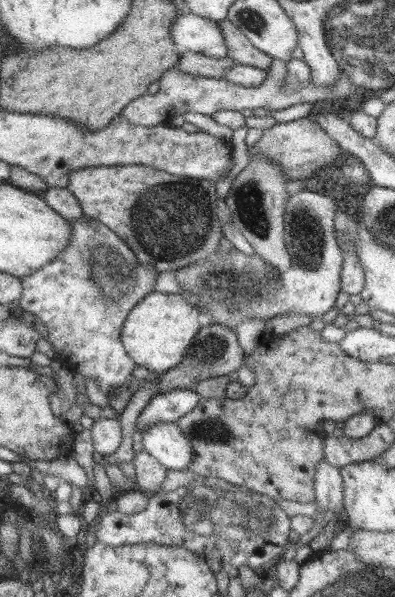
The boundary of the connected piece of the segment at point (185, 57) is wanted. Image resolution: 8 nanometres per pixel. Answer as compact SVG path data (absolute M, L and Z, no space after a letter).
M183 50L179 54L178 63L175 67L180 69L180 73L188 73L188 75L220 78L232 66L232 63L232 59L228 56L222 59L214 59L200 55L200 53L194 53L194 51Z

